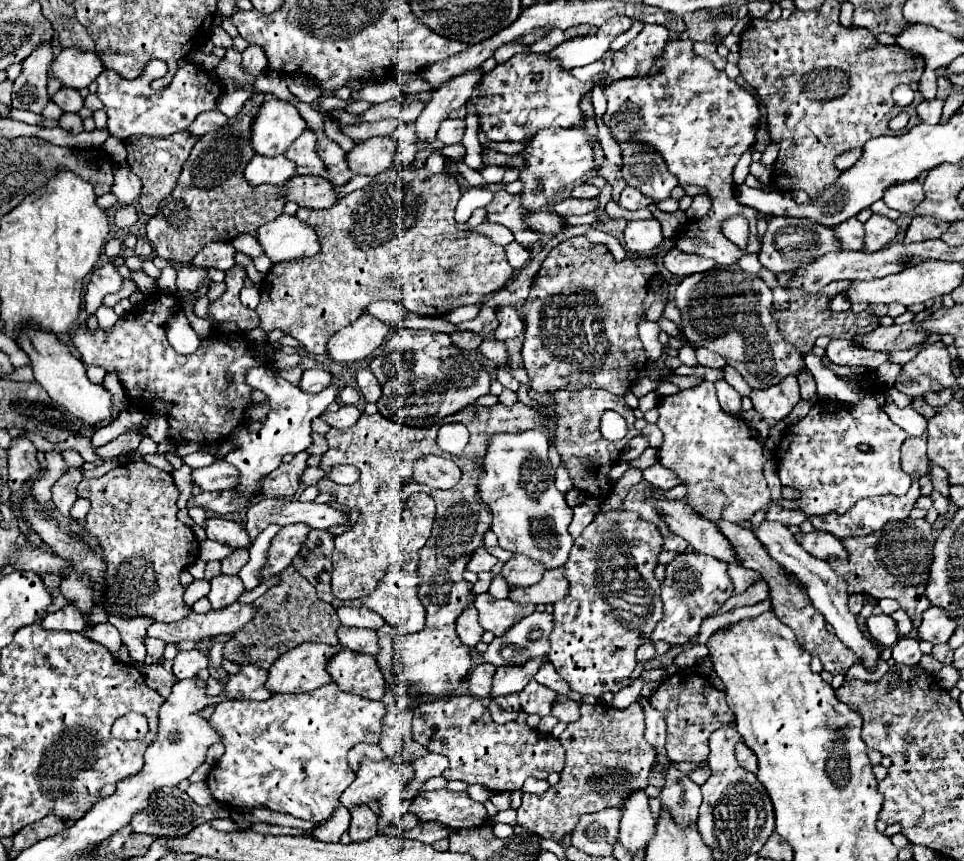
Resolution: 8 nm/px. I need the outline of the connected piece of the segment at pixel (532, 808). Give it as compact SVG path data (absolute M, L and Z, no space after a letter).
M634 702L626 710L614 710L606 704L582 704L580 712L582 716L576 722L570 722L566 730L560 736L560 742L566 750L566 764L560 774L560 782L556 786L550 786L544 794L522 794L522 804L516 810L518 812L518 824L536 832L542 838L550 838L560 842L566 834L572 834L580 816L592 814L604 808L622 806L634 792L644 790L648 786L650 770L654 764L654 750L644 740L644 710L640 704Z

